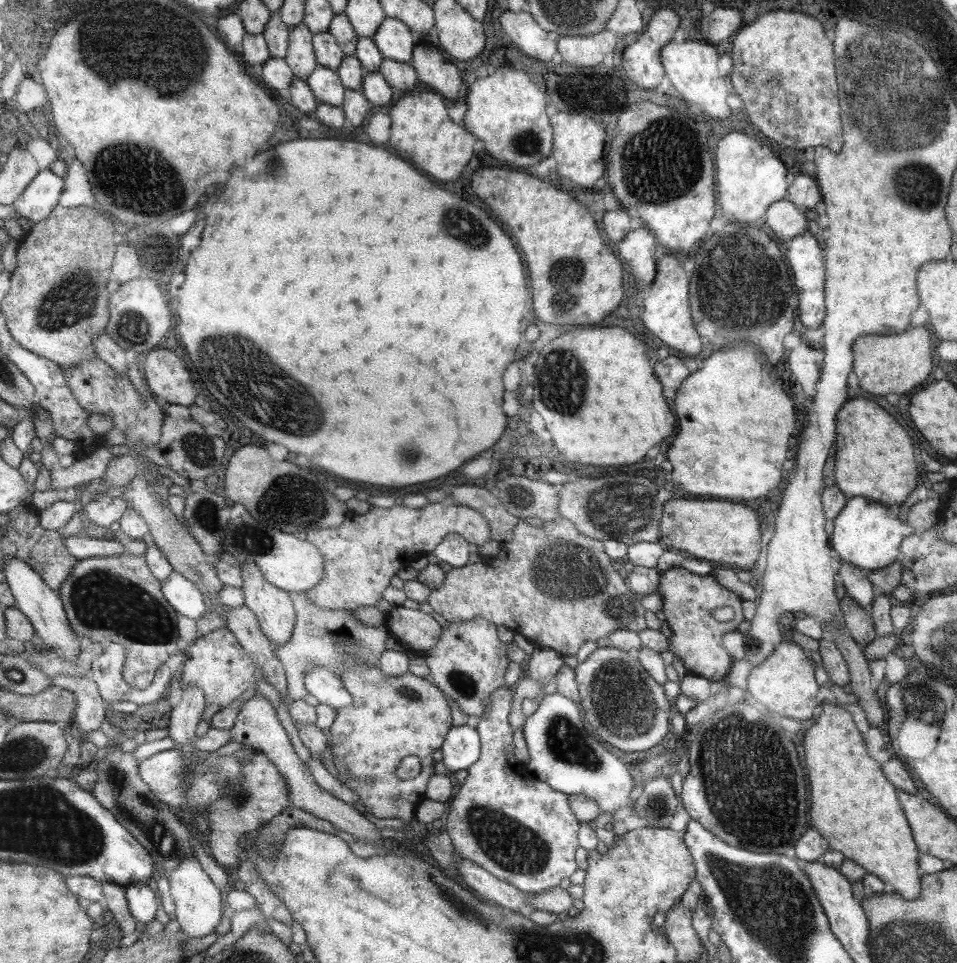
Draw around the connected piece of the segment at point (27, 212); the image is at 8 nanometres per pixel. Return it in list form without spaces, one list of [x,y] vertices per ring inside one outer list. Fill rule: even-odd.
[[[46,168],[13,206],[24,218],[35,223],[42,222],[56,212],[66,184],[66,176],[60,178],[50,168]]]

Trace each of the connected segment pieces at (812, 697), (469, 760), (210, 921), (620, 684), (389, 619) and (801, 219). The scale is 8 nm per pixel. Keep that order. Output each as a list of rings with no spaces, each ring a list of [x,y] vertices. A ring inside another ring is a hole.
[[[778,645],[767,660],[752,669],[747,679],[747,690],[743,697],[745,703],[750,705],[746,712],[748,722],[756,722],[760,716],[770,716],[772,720],[781,720],[783,717],[794,720],[812,719],[814,710],[818,708],[816,694],[820,690],[820,685],[816,684],[814,668],[800,645]]]
[[[473,724],[453,726],[441,751],[447,770],[466,770],[481,756],[481,738]]]
[[[195,857],[184,858],[171,873],[168,874],[170,892],[176,904],[175,916],[189,938],[202,938],[215,932],[222,918],[222,892],[205,874],[202,864]]]
[[[610,646],[597,647],[585,662],[578,664],[576,675],[587,725],[603,743],[642,754],[642,750],[650,750],[668,734],[670,702],[664,688],[632,654]]]
[[[395,606],[386,613],[385,625],[391,637],[406,643],[417,655],[424,655],[441,640],[442,626],[420,610]]]
[[[784,198],[766,211],[762,225],[778,240],[792,240],[796,235],[806,234],[809,220],[804,210]]]

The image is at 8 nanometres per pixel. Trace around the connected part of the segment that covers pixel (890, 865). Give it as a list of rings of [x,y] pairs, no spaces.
[[[826,695],[819,719],[807,731],[804,738],[804,762],[810,772],[810,816],[814,816],[816,830],[828,840],[834,850],[860,864],[868,874],[878,876],[889,890],[898,892],[906,900],[916,900],[921,895],[921,851],[915,843],[902,806],[898,804],[896,788],[884,778],[881,764],[871,756],[853,714]]]

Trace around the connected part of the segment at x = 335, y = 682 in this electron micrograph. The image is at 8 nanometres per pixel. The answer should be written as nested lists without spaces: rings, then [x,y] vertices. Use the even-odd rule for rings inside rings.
[[[313,667],[304,676],[304,686],[307,694],[318,699],[319,704],[332,708],[344,708],[352,704],[352,695],[344,688],[342,679],[323,667]]]

